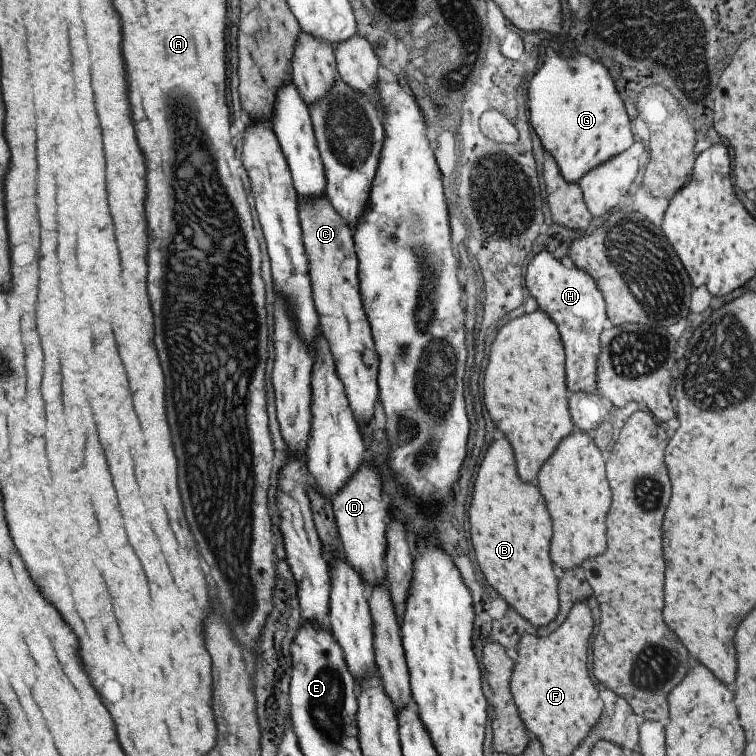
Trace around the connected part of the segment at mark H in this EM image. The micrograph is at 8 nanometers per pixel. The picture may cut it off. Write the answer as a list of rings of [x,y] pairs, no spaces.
[[[547,251],[539,252],[529,260],[525,266],[525,287],[529,295],[535,299],[537,308],[549,316],[549,320],[557,327],[559,338],[564,350],[564,378],[569,393],[582,392],[596,394],[597,354],[601,352],[599,334],[603,332],[603,320],[605,320],[605,304],[601,298],[600,290],[589,274],[578,268],[565,268],[561,261],[555,260]]]

